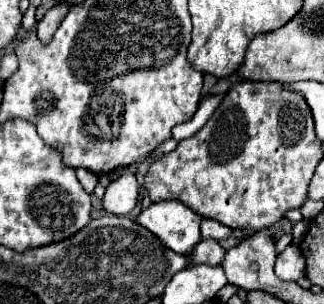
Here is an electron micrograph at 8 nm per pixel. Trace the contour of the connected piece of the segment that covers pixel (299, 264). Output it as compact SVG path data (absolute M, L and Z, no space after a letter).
M289 245L283 253L279 253L275 263L275 273L283 281L297 281L305 273L305 259L297 245Z

